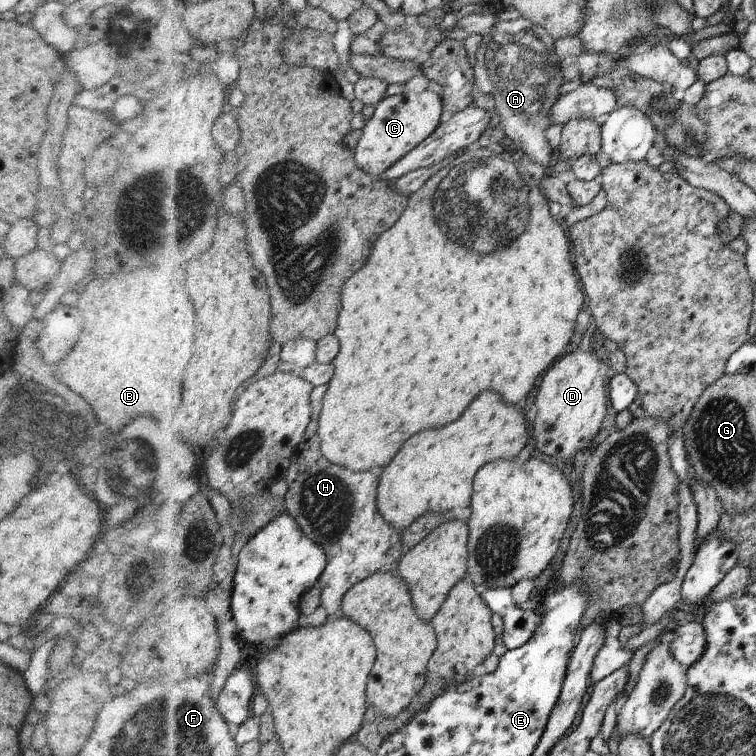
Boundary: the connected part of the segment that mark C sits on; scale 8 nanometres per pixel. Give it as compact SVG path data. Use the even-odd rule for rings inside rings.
M406 90L401 95L385 98L377 106L376 114L364 127L364 136L355 153L362 170L377 177L388 173L406 155L409 155L438 128L442 104L435 92Z

